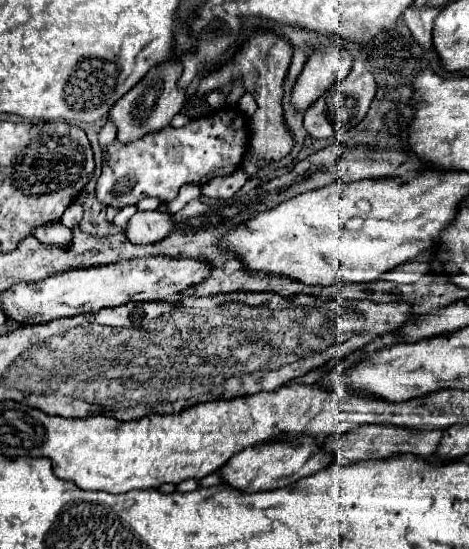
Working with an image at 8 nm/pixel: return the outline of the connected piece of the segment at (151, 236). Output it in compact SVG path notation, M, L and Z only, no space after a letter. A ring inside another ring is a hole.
M137 212L125 230L127 240L135 244L153 244L171 234L175 222L169 212Z

